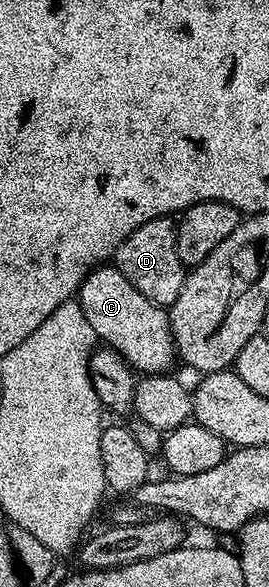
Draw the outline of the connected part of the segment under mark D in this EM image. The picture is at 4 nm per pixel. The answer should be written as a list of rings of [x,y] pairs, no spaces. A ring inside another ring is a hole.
[[[166,217],[139,225],[139,229],[135,229],[135,233],[131,233],[131,237],[127,237],[123,245],[119,245],[115,265],[119,273],[123,273],[123,277],[127,277],[127,281],[131,281],[131,285],[135,285],[135,289],[139,289],[143,297],[147,297],[147,301],[166,309],[172,307],[175,297],[179,297],[183,289],[187,274],[186,265],[179,261],[177,252],[176,222]]]

